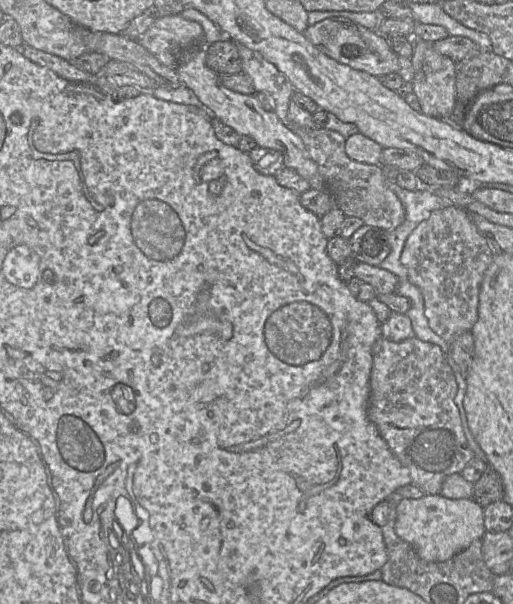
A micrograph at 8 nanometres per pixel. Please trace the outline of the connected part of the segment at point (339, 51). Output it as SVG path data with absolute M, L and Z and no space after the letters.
M344 17L324 19L308 26L303 34L317 49L335 61L376 77L398 73L404 64L410 64L410 59L401 58L392 50L386 37Z

